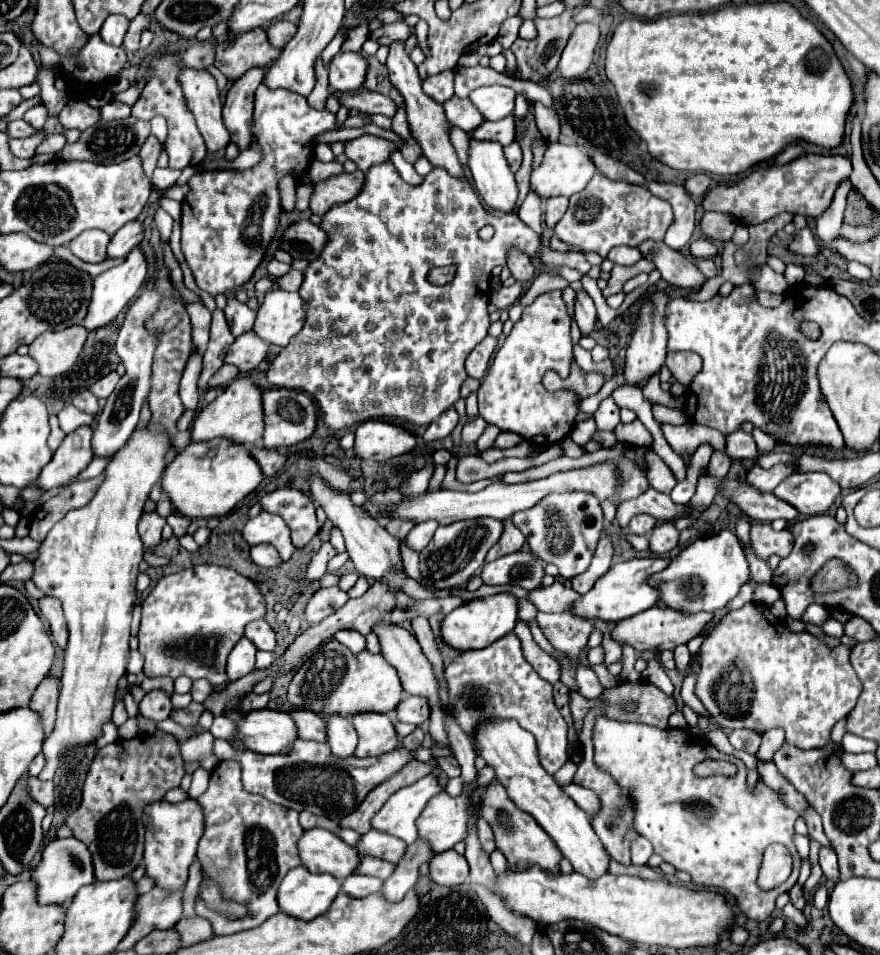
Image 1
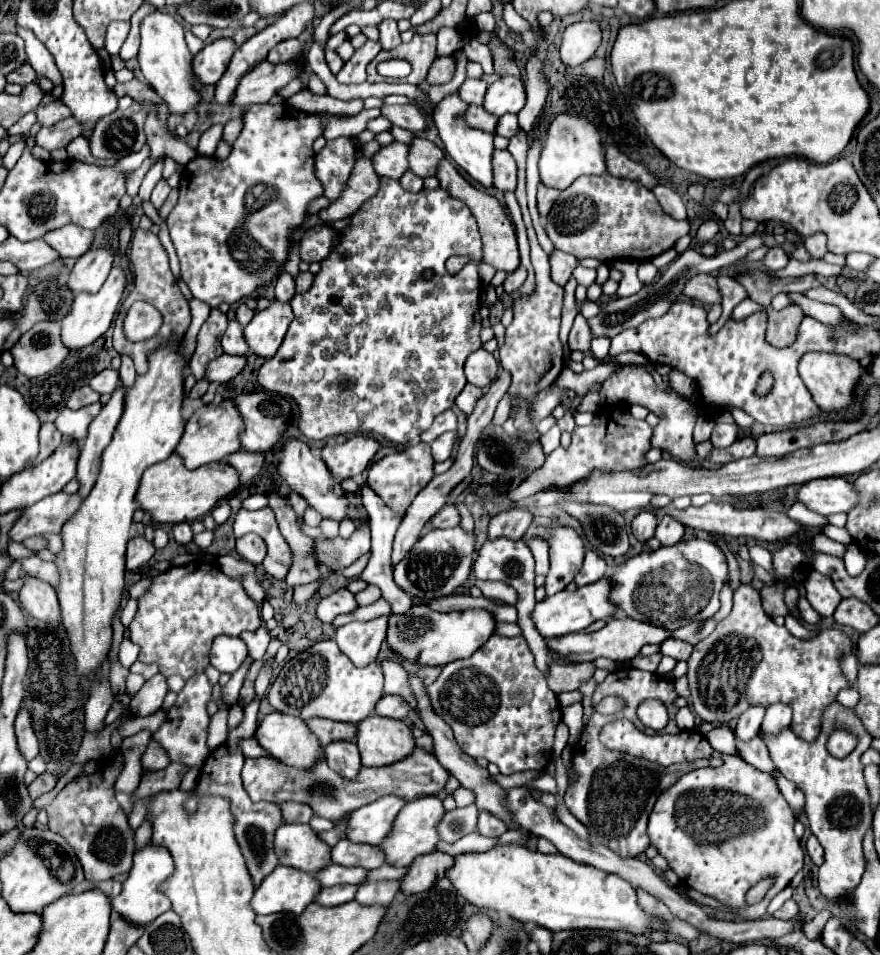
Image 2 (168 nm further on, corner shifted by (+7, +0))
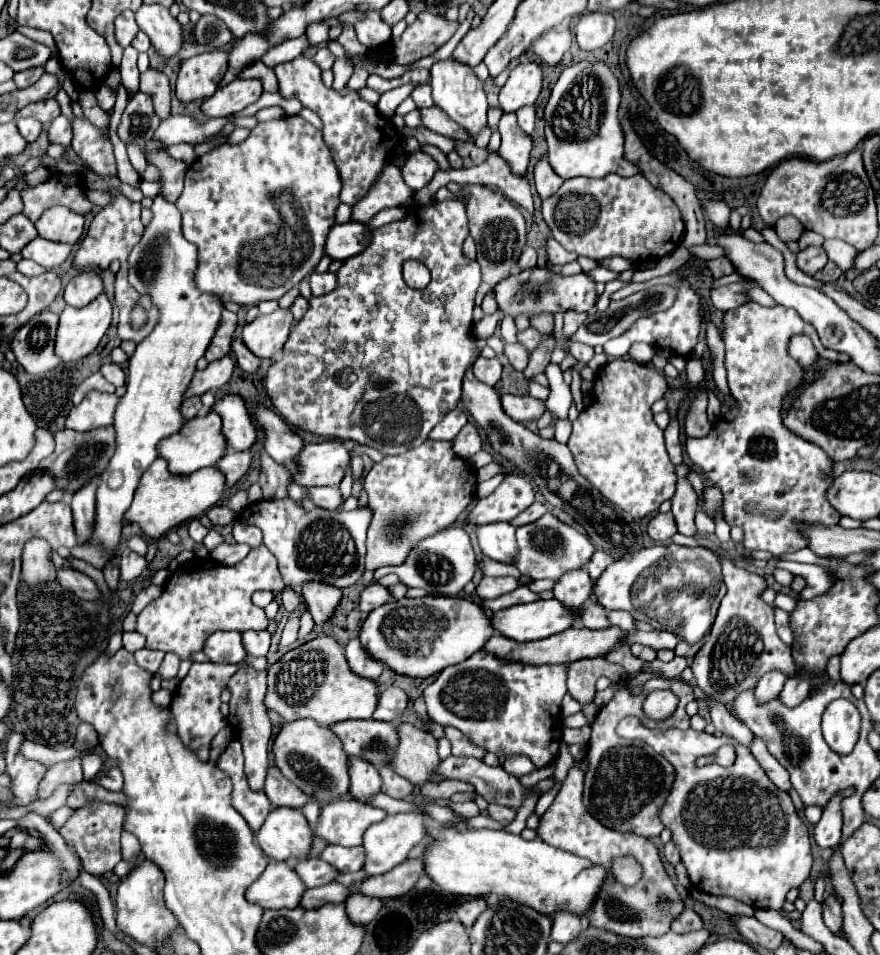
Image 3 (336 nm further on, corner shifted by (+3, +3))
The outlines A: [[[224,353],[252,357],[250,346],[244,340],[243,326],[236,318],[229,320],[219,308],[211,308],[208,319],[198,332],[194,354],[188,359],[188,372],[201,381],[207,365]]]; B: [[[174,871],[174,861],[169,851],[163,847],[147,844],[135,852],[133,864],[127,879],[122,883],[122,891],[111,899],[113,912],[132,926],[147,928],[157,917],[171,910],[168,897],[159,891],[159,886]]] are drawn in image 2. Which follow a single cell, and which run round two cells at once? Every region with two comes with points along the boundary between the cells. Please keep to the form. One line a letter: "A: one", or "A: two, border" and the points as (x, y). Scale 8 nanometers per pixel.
A: two, border (229, 320), (220, 339), (224, 352)
B: one

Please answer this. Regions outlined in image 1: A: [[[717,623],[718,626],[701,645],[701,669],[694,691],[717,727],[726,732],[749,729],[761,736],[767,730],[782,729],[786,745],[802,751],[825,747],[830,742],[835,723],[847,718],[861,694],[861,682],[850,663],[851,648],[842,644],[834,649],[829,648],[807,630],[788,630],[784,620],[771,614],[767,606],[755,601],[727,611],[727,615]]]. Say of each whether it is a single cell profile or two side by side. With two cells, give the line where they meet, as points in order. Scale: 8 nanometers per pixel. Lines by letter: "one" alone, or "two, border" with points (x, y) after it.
A: one

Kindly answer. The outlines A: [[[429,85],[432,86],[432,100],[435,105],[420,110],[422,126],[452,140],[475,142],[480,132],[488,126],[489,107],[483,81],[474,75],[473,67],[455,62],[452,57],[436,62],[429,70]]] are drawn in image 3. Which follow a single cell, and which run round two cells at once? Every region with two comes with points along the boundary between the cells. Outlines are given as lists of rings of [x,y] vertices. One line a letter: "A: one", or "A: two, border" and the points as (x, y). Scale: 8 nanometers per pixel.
A: two, border (434, 105), (437, 105), (457, 124), (467, 134), (469, 140)

